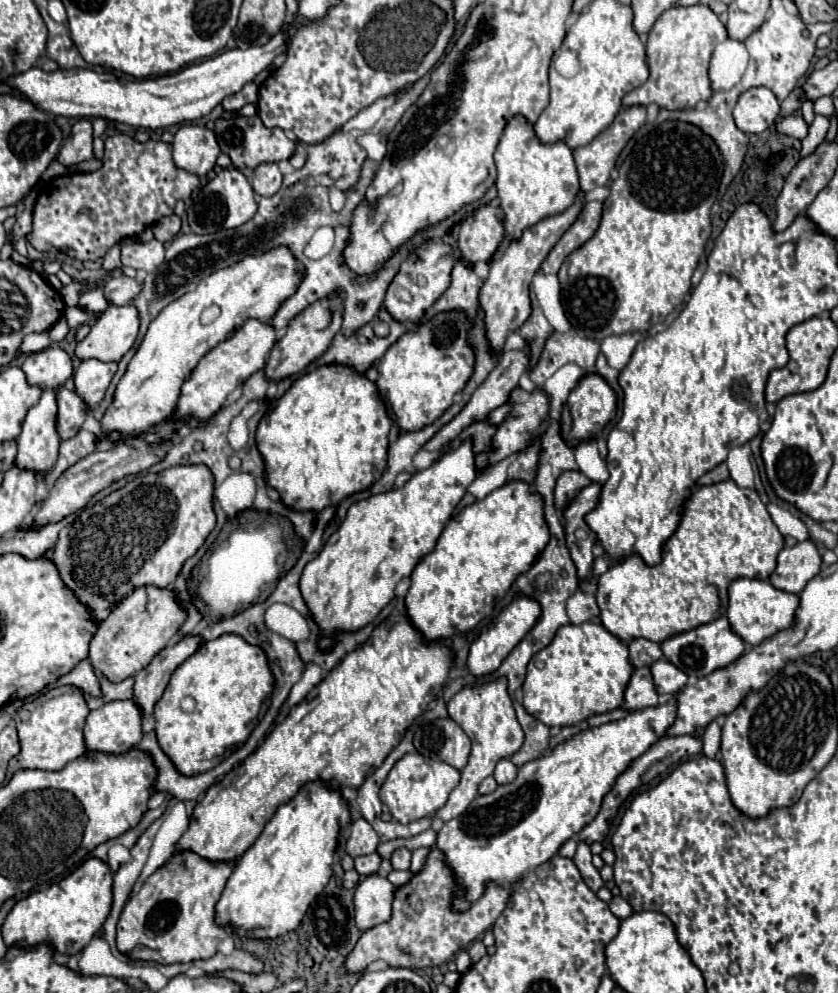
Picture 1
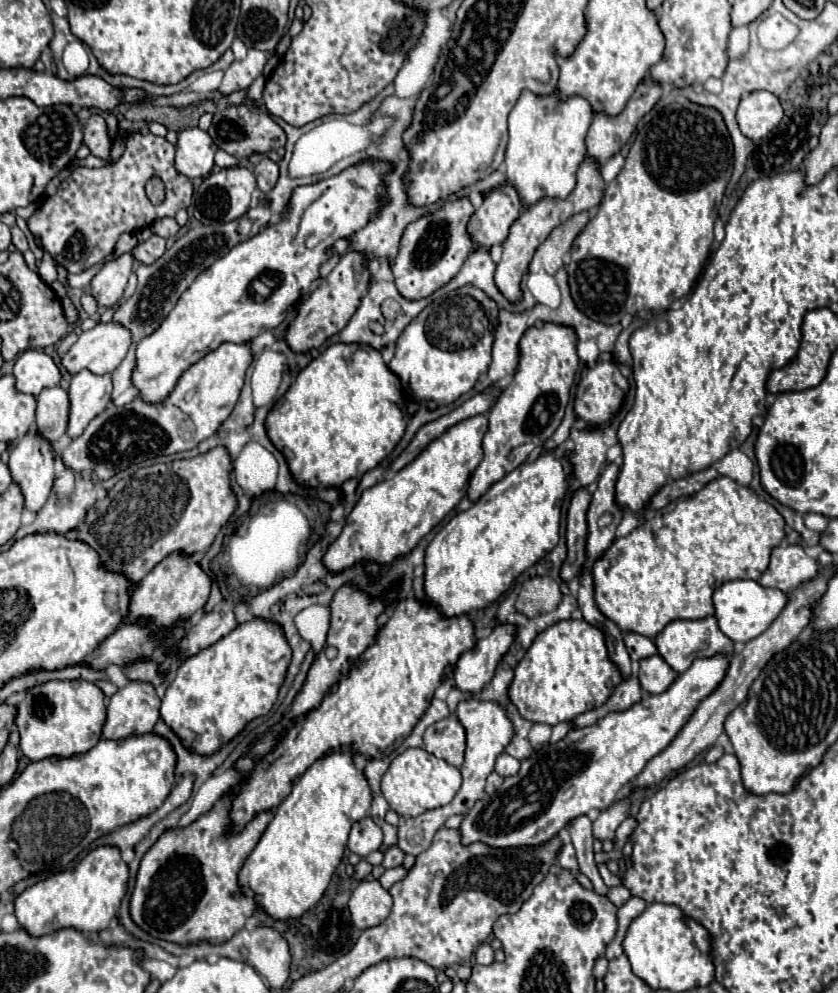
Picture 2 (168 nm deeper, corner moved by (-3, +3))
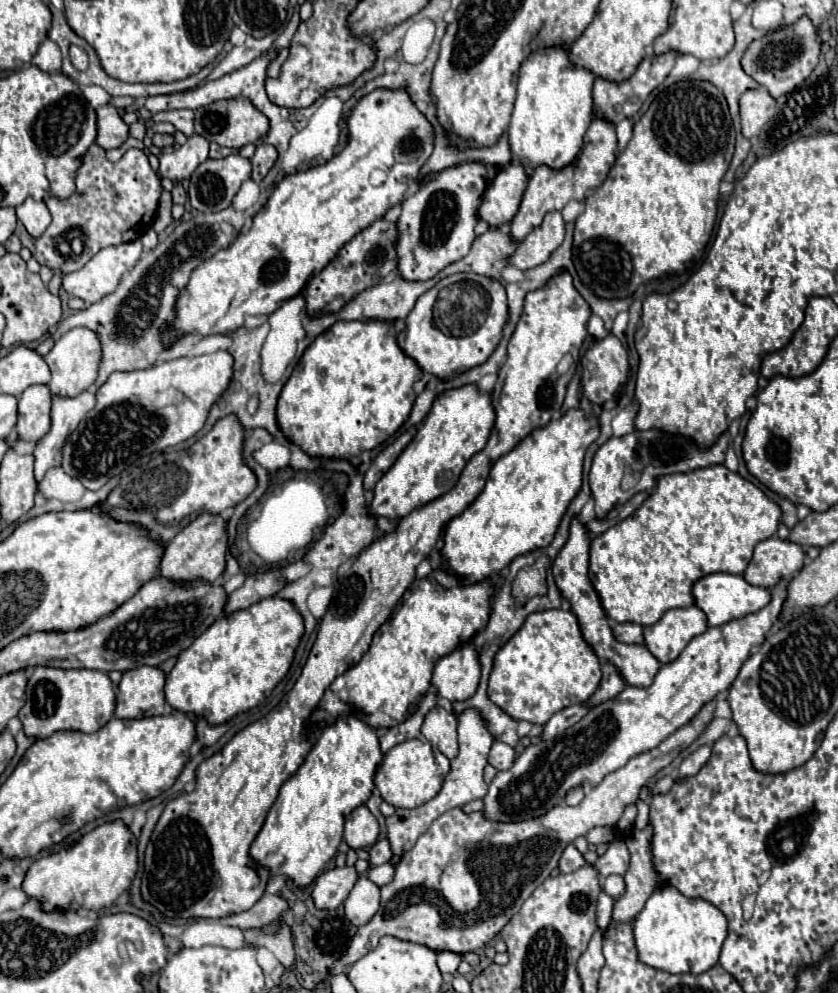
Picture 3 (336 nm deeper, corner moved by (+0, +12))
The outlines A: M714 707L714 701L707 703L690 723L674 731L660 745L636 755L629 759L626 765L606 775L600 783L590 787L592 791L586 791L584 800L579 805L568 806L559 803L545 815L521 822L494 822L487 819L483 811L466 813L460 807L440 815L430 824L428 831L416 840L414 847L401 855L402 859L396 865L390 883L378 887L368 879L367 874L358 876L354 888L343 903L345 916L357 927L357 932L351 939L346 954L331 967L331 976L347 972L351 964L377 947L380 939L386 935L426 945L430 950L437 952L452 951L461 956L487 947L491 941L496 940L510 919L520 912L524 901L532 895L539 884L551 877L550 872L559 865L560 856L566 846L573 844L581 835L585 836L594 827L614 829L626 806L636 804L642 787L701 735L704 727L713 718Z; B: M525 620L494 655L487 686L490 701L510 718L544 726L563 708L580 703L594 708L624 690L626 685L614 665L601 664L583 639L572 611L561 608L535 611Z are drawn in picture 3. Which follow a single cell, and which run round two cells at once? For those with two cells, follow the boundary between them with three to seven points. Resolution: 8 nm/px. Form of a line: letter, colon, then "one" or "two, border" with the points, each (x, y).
A: two, border (379, 887), (380, 897), (377, 909), (366, 922), (357, 928)
B: two, border (601, 664), (601, 678), (585, 703)

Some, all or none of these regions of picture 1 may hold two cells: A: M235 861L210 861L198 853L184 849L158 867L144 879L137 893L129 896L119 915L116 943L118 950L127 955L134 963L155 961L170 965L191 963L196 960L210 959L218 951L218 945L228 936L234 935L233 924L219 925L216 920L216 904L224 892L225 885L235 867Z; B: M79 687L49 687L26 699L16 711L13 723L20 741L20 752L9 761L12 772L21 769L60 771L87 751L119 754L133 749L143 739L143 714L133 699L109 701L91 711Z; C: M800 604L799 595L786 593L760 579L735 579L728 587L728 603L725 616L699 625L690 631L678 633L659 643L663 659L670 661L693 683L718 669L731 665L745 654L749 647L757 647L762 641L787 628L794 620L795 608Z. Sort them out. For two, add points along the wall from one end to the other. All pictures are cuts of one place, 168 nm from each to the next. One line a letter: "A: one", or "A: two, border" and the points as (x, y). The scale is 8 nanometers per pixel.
A: one
B: two, border (90, 710), (82, 727), (83, 737), (88, 750)
C: two, border (725, 615), (730, 629), (748, 647)

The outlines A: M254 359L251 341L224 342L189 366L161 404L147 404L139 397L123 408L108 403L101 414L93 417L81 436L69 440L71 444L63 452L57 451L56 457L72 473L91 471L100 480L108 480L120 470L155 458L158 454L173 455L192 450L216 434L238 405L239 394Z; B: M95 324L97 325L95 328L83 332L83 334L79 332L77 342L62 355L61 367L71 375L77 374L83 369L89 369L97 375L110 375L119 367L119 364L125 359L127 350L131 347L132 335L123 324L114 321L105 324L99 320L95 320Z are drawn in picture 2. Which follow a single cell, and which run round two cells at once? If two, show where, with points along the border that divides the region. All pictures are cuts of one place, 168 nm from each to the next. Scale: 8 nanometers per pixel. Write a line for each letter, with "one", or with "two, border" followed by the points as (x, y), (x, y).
A: one
B: one

